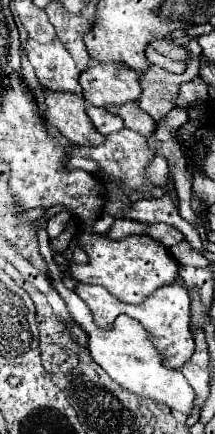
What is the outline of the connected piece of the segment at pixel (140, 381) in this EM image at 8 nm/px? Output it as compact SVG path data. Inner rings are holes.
M46 216L39 218L37 222L40 228L37 231L37 239L39 251L43 259L50 268L50 278L52 278L52 286L56 288L56 292L60 294L60 298L64 300L64 304L70 310L72 320L78 320L78 324L82 324L82 328L86 328L86 332L90 334L90 354L94 358L96 364L100 364L112 380L116 380L118 384L122 384L124 388L146 396L158 404L164 404L166 408L180 412L184 416L190 416L192 410L192 402L194 402L194 390L188 384L188 380L182 376L180 370L172 370L166 368L162 364L162 356L158 356L158 352L154 352L154 346L150 344L150 336L148 332L142 328L142 324L138 324L134 318L130 316L118 316L116 324L112 330L102 330L94 324L94 320L90 320L90 310L86 308L86 304L82 304L82 300L78 300L74 290L68 290L62 282L62 274L60 268L56 266L53 259L53 251L50 247L50 238L47 234L46 227L49 218Z

